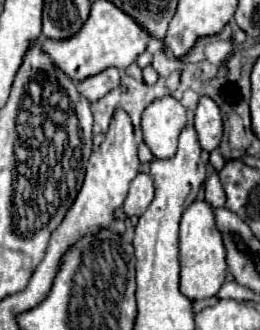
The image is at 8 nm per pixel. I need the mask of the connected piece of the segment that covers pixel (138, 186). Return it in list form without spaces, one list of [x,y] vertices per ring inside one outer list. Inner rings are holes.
[[[138,174],[132,182],[130,182],[130,190],[128,196],[122,204],[122,210],[126,212],[126,216],[142,216],[146,212],[146,208],[150,206],[154,198],[154,186],[148,174]]]

